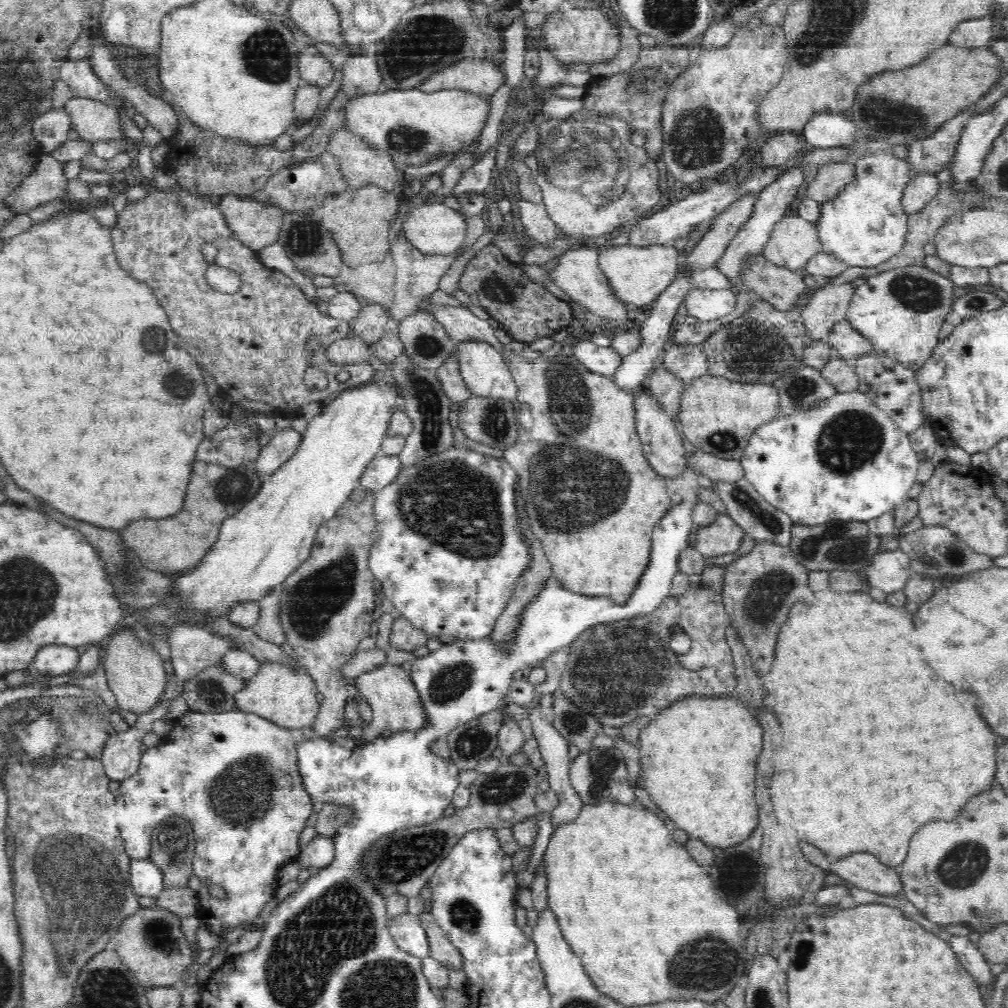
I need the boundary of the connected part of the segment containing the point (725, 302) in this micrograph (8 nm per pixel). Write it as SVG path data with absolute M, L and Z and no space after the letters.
M692 288L684 296L684 304L690 316L706 322L722 318L736 306L737 295L730 289L700 290Z

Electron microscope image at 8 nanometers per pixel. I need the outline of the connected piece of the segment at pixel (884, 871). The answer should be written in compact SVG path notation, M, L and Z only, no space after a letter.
M874 854L847 856L846 859L830 860L832 874L848 880L849 884L878 894L896 895L903 890L903 879L895 867L889 867Z

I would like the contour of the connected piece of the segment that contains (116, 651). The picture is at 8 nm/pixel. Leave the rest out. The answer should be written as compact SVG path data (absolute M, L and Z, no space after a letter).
M126 624L112 633L104 652L104 671L117 705L124 710L134 712L137 716L146 715L152 708L158 706L164 692L167 691L168 681L160 654L149 644L137 639L127 629Z

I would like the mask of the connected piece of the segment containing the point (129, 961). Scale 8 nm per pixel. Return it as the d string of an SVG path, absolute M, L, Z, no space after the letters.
M141 907L129 916L110 937L107 948L118 954L126 966L145 988L180 986L184 970L191 966L192 946L184 935L182 920L166 909Z

